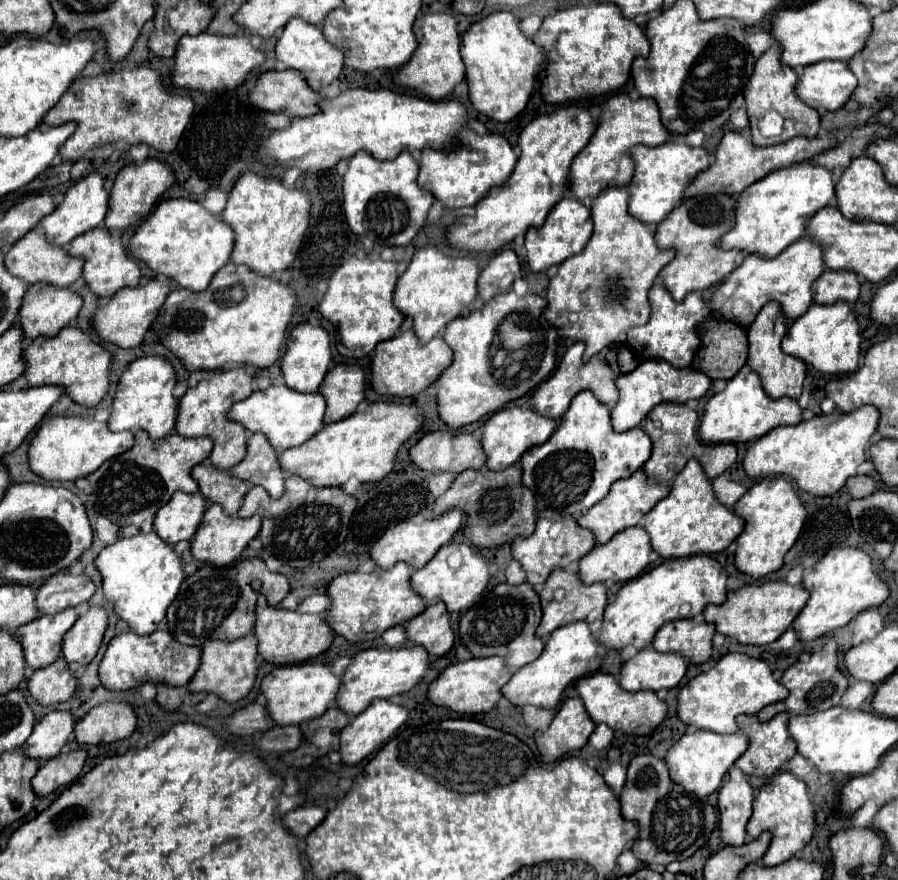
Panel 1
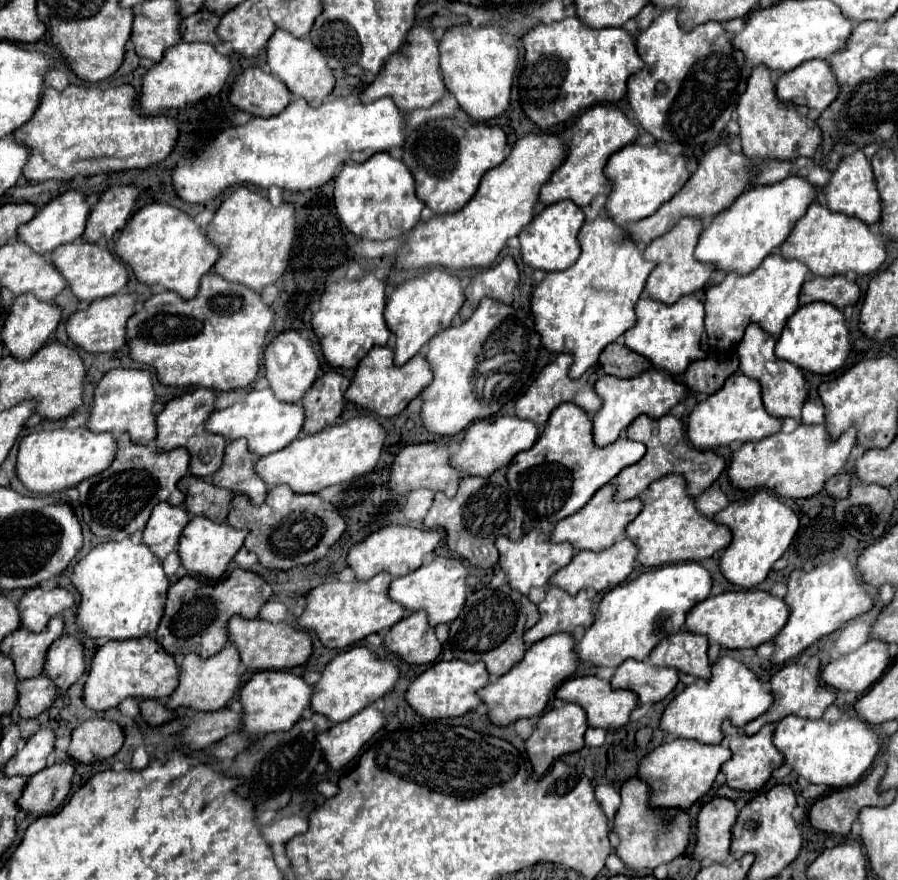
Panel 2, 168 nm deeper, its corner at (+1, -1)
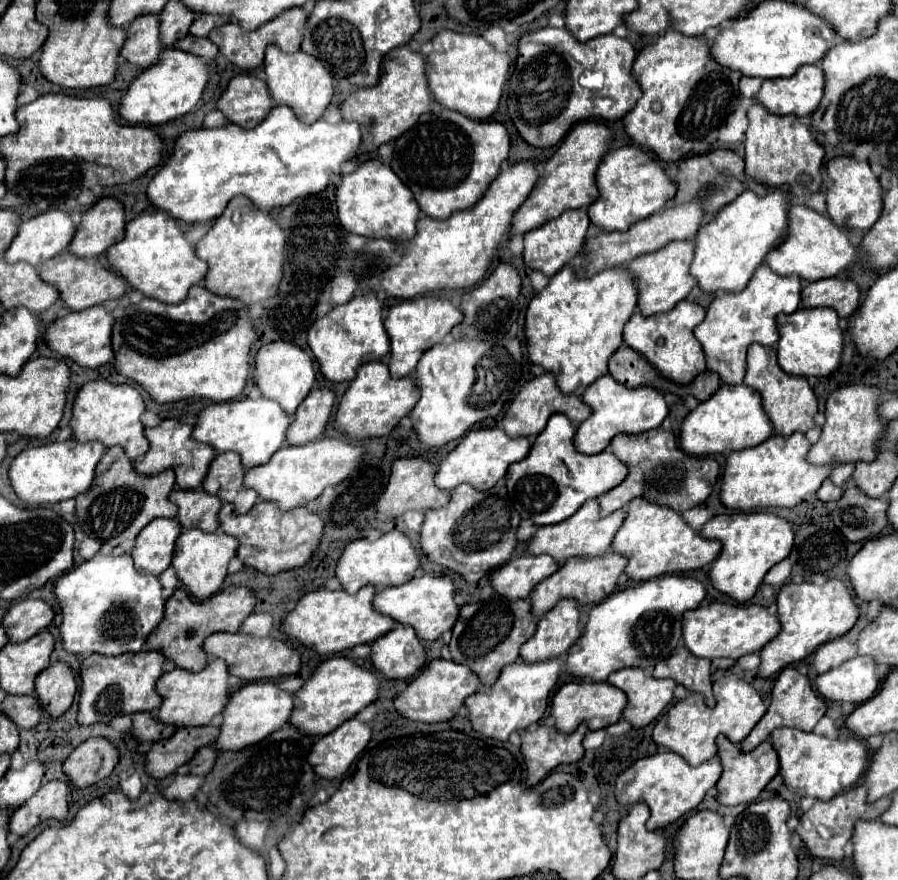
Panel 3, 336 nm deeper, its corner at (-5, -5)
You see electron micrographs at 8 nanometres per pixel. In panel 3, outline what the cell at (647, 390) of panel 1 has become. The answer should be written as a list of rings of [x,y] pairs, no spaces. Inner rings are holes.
[[[602,375],[600,379],[596,379],[584,391],[582,399],[586,405],[592,407],[592,415],[578,427],[576,449],[586,455],[602,453],[618,433],[644,433],[656,429],[668,415],[668,405],[660,391],[656,391],[654,387],[628,389],[622,387],[618,381],[614,381],[610,375]]]

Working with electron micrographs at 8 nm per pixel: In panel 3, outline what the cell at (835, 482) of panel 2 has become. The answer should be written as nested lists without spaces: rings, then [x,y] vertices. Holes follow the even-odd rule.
[[[826,479],[822,483],[822,487],[816,491],[816,497],[824,503],[830,503],[830,501],[838,501],[842,497],[842,487],[836,487],[830,479]]]

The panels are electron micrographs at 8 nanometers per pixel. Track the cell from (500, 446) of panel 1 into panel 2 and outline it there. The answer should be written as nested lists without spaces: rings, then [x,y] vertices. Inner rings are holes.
[[[492,417],[492,419],[480,419],[474,421],[466,433],[464,439],[460,441],[458,449],[450,457],[450,465],[458,469],[462,475],[478,475],[478,477],[488,477],[494,471],[506,467],[512,457],[520,451],[526,451],[534,445],[538,439],[540,429],[532,421],[524,421],[518,417]]]

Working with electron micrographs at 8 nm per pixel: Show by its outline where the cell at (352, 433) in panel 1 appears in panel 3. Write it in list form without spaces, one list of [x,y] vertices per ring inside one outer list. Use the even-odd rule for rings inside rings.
[[[322,437],[302,447],[288,445],[278,449],[268,463],[248,469],[244,483],[246,487],[258,491],[262,499],[278,501],[280,509],[288,511],[300,505],[308,505],[328,485],[338,485],[348,479],[356,471],[358,463],[362,463],[362,455],[366,455],[366,449],[362,445],[352,445],[336,437]]]

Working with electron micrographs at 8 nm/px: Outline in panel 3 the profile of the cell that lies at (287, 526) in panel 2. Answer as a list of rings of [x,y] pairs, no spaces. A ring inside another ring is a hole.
[[[262,499],[246,515],[238,515],[234,505],[224,503],[220,509],[220,529],[240,539],[238,557],[244,561],[244,565],[254,567],[266,575],[278,575],[282,571],[302,567],[306,561],[310,561],[320,545],[324,521],[318,513],[312,513],[306,507],[282,511],[278,503]]]

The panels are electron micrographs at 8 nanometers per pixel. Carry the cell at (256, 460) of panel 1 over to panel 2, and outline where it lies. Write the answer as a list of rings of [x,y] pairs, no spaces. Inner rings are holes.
[[[236,439],[228,443],[224,449],[222,467],[212,475],[212,483],[232,493],[246,495],[254,505],[262,503],[266,499],[268,487],[254,473],[254,461],[256,461],[256,455],[248,451],[244,439]]]

